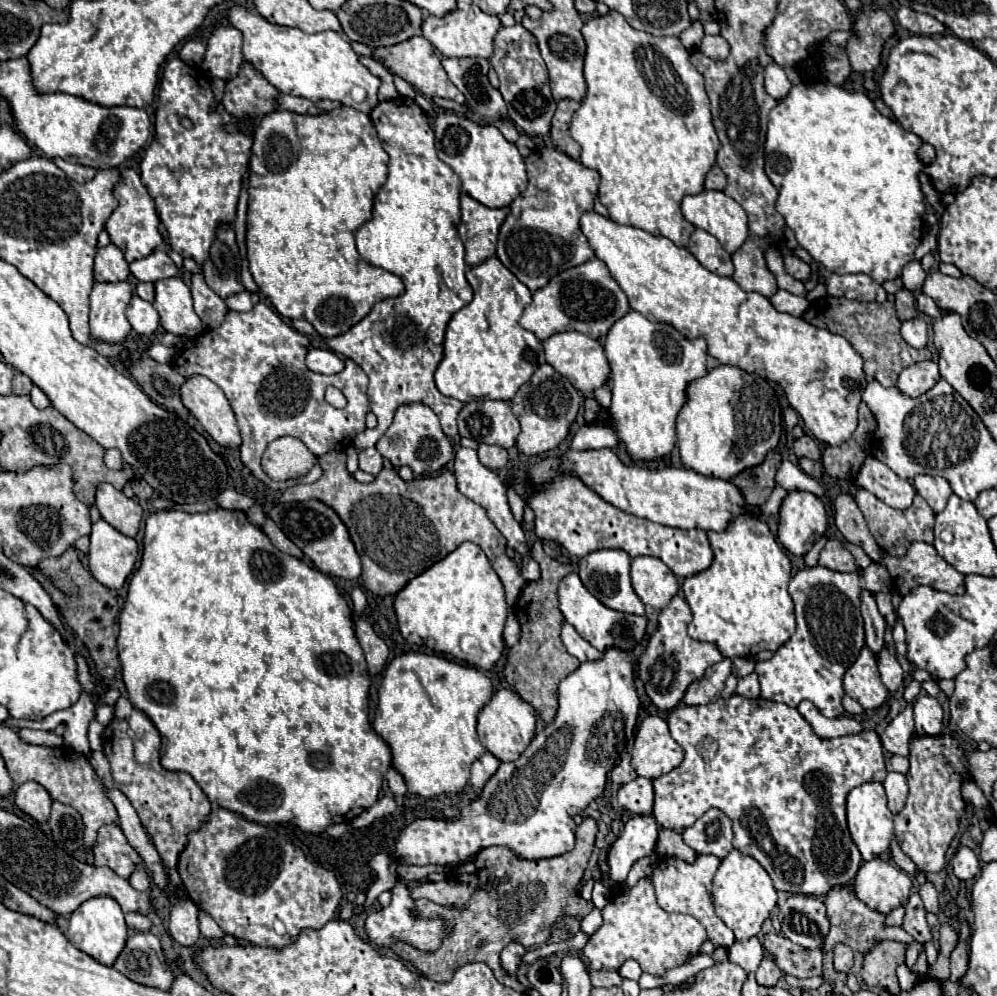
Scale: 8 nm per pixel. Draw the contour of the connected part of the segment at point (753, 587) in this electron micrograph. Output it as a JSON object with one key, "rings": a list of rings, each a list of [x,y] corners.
{"rings":[[[741,513],[741,515],[737,515],[735,519],[731,519],[729,525],[727,525],[727,529],[721,531],[721,533],[717,533],[717,531],[707,531],[707,537],[709,537],[711,549],[713,549],[713,553],[715,553],[713,563],[711,563],[705,571],[699,571],[699,573],[695,573],[695,575],[691,575],[691,577],[687,577],[687,579],[683,581],[685,599],[687,599],[687,603],[689,603],[691,611],[693,611],[693,621],[689,623],[689,635],[691,635],[693,639],[699,639],[699,641],[715,643],[715,645],[719,647],[719,651],[721,651],[725,657],[731,657],[731,659],[733,659],[733,657],[747,657],[747,659],[751,659],[751,657],[755,657],[755,655],[757,655],[759,651],[763,651],[763,649],[775,651],[777,647],[781,647],[781,645],[795,633],[793,601],[791,601],[791,597],[789,597],[789,593],[787,593],[787,585],[789,585],[789,579],[791,579],[791,561],[789,561],[785,549],[783,549],[783,547],[777,543],[777,539],[771,535],[767,523],[763,523],[759,517],[747,515],[747,513]]]}

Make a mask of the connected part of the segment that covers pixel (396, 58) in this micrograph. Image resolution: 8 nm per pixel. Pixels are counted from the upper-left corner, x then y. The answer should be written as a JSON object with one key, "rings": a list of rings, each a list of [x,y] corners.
{"rings":[[[415,35],[415,37],[407,39],[407,41],[391,45],[391,47],[375,49],[375,59],[383,61],[387,67],[391,67],[397,75],[401,75],[407,83],[411,83],[419,93],[423,93],[429,99],[443,97],[443,99],[453,99],[457,103],[467,103],[465,95],[447,77],[447,73],[445,73],[445,69],[441,65],[439,51],[435,51],[435,47],[431,47],[431,43],[423,35]]]}

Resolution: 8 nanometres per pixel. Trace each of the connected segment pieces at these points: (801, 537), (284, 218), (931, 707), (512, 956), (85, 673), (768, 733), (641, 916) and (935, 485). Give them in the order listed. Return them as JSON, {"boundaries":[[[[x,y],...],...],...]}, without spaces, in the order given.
{"boundaries":[[[[789,491],[779,511],[779,543],[793,555],[805,555],[825,529],[823,503],[809,491]]],[[[341,105],[337,109],[331,109],[331,111],[325,111],[319,115],[299,115],[299,113],[291,113],[285,109],[275,109],[259,119],[259,123],[255,125],[255,131],[257,131],[257,135],[253,137],[253,147],[251,147],[251,155],[249,155],[249,207],[247,207],[247,257],[249,257],[249,269],[253,273],[253,279],[259,285],[259,289],[271,299],[271,303],[279,315],[289,317],[289,319],[301,319],[301,317],[307,319],[315,327],[315,331],[319,331],[319,335],[325,339],[343,335],[353,325],[357,325],[371,311],[371,307],[375,303],[379,303],[387,297],[397,297],[405,291],[403,281],[397,275],[393,275],[381,267],[363,263],[363,259],[355,247],[355,233],[367,219],[371,219],[373,197],[387,179],[389,155],[383,149],[369,115],[365,115],[353,107],[347,107],[347,105]]],[[[919,697],[913,705],[913,713],[915,731],[919,731],[919,735],[937,735],[943,731],[943,709],[935,697]]],[[[509,943],[503,951],[501,951],[501,965],[509,975],[515,975],[515,971],[521,965],[521,959],[525,955],[525,949],[519,943]]],[[[75,653],[75,663],[77,663],[77,679],[79,679],[79,685],[83,687],[79,701],[73,707],[69,707],[67,711],[57,711],[55,715],[49,715],[43,721],[15,719],[15,728],[29,727],[53,731],[61,723],[61,725],[65,725],[65,735],[63,735],[65,745],[79,753],[87,753],[87,749],[89,749],[87,727],[95,719],[95,703],[93,703],[95,681],[89,671],[89,663],[81,653]]],[[[731,695],[729,699],[715,699],[707,705],[677,705],[675,709],[671,709],[669,717],[669,731],[671,737],[681,745],[681,749],[685,751],[685,759],[681,761],[679,767],[675,767],[673,771],[653,779],[653,787],[655,787],[655,805],[653,805],[653,817],[661,827],[669,827],[675,831],[683,831],[683,827],[689,827],[691,823],[695,823],[695,819],[699,815],[703,815],[709,807],[717,807],[721,811],[725,811],[727,815],[731,815],[733,819],[733,845],[735,849],[739,849],[741,853],[757,859],[763,869],[769,873],[769,877],[773,879],[773,887],[777,891],[789,891],[789,893],[805,893],[805,895],[825,895],[833,885],[839,883],[851,883],[853,877],[857,875],[859,867],[861,867],[861,853],[855,847],[855,843],[851,841],[849,829],[847,829],[847,821],[845,821],[845,797],[847,793],[857,787],[863,785],[867,781],[877,781],[883,783],[885,781],[885,757],[883,757],[883,747],[879,741],[877,731],[867,729],[855,735],[845,735],[845,737],[837,737],[837,739],[823,739],[819,735],[815,735],[815,731],[811,729],[811,725],[803,719],[803,715],[799,715],[799,711],[795,707],[787,707],[785,703],[777,703],[777,701],[767,701],[767,699],[747,699],[741,695]]],[[[643,877],[635,887],[619,889],[603,907],[603,925],[581,949],[581,959],[589,973],[599,969],[617,971],[625,959],[635,959],[645,973],[661,977],[669,969],[687,963],[691,955],[697,955],[703,941],[707,941],[705,927],[691,915],[663,911],[655,899],[653,881]]],[[[917,475],[913,479],[913,485],[917,489],[917,493],[933,507],[935,513],[943,511],[943,507],[947,505],[951,491],[951,485],[947,483],[947,479],[943,477],[933,477],[933,475]]]]}

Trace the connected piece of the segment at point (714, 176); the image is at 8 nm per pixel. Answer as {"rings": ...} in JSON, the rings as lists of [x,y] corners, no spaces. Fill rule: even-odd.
{"rings":[[[713,165],[711,171],[709,171],[707,177],[705,177],[705,187],[707,187],[707,189],[725,189],[725,185],[727,185],[725,173],[721,171],[719,165]]]}

